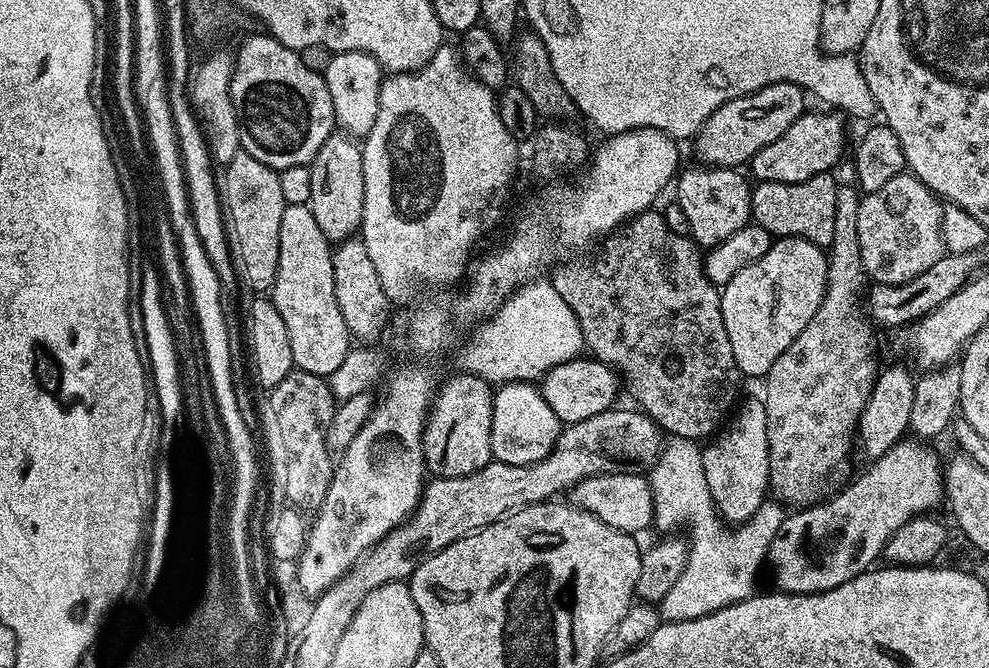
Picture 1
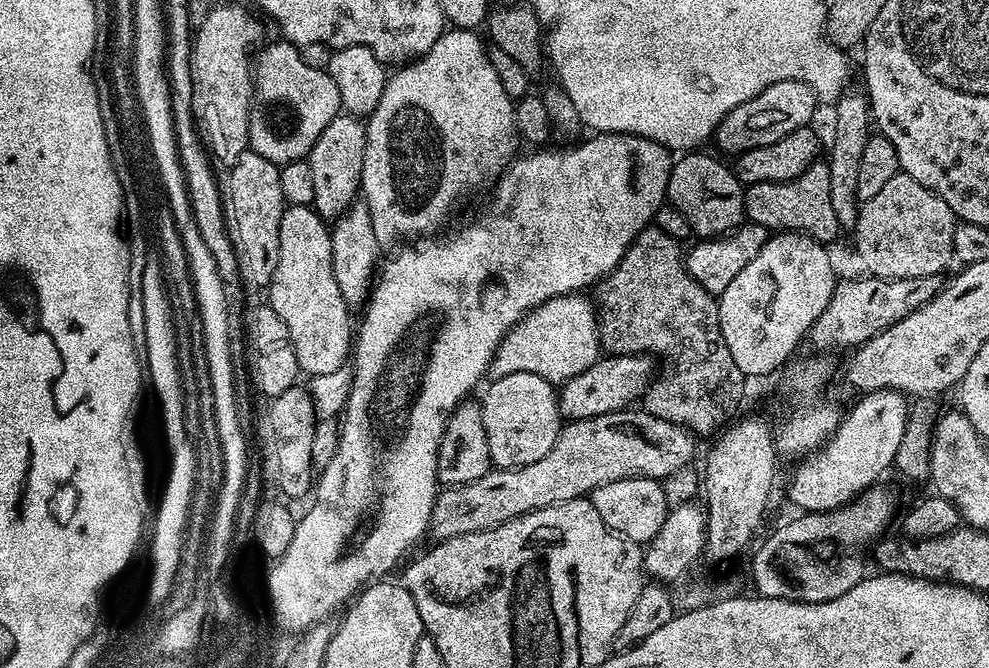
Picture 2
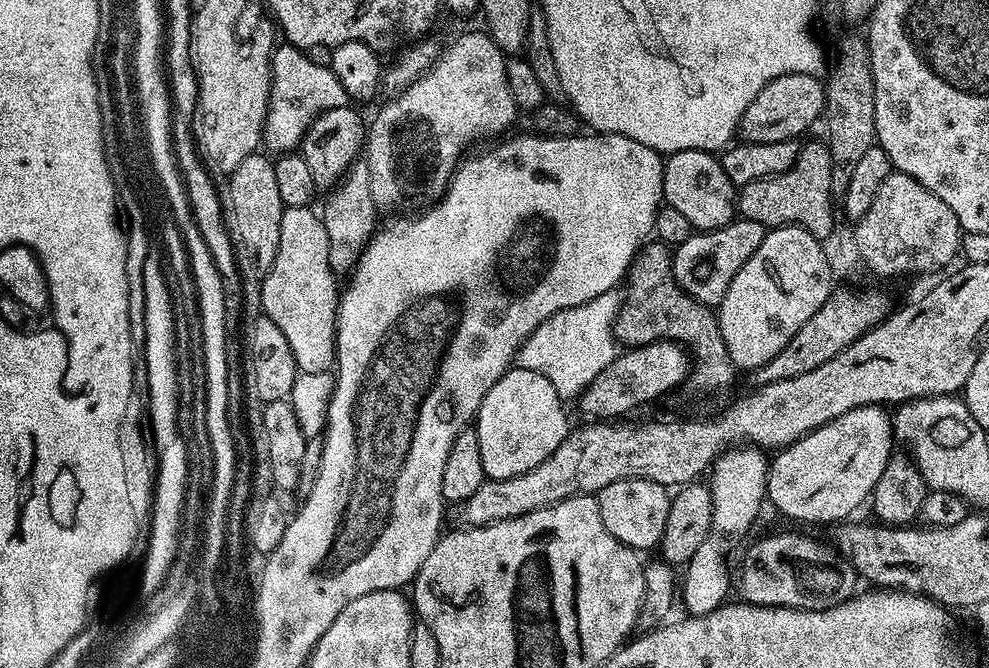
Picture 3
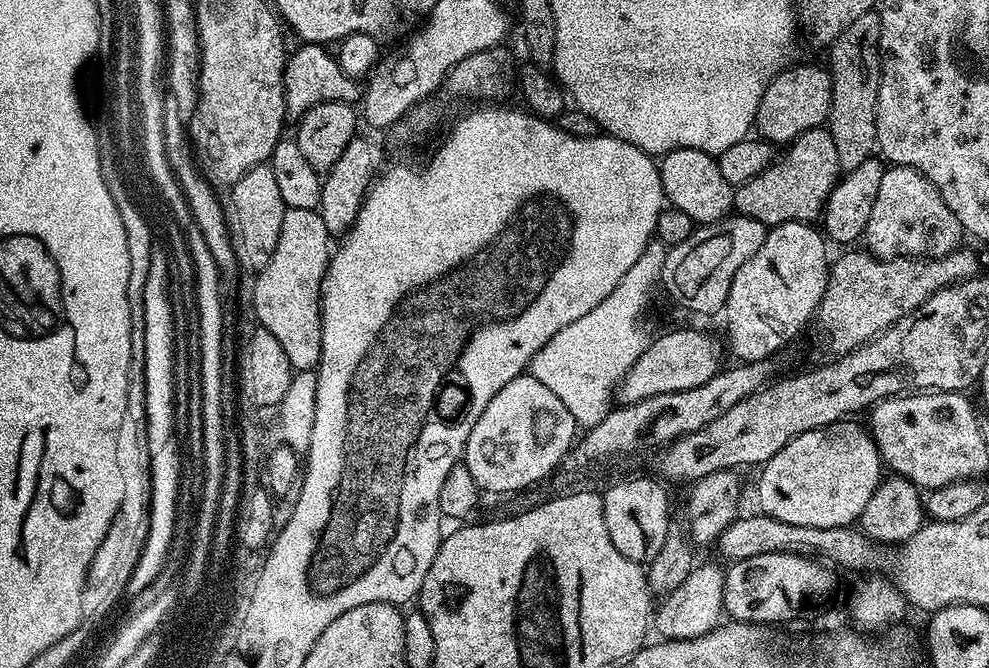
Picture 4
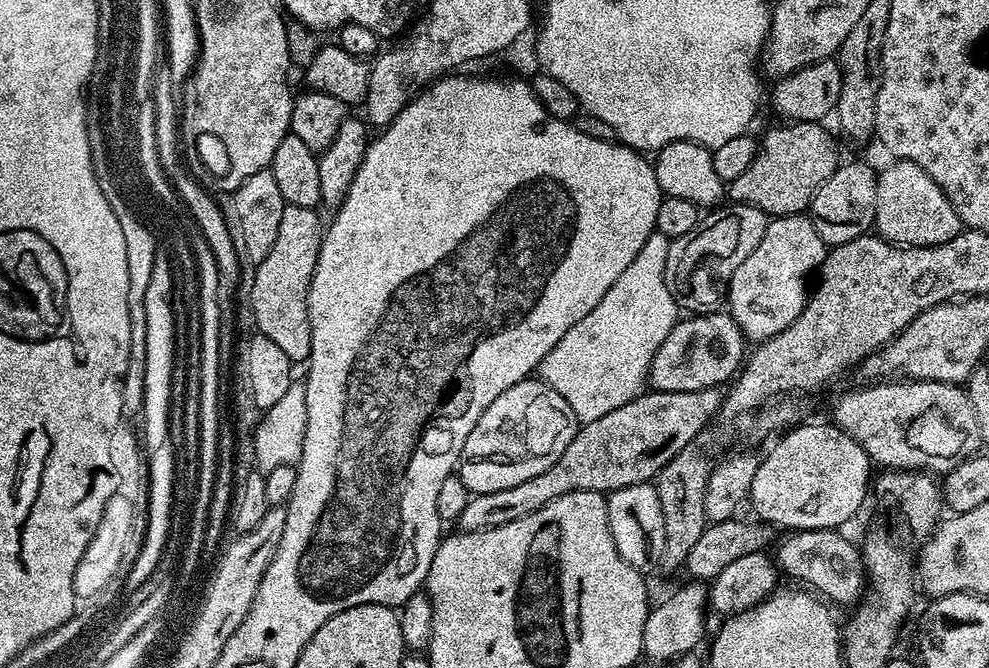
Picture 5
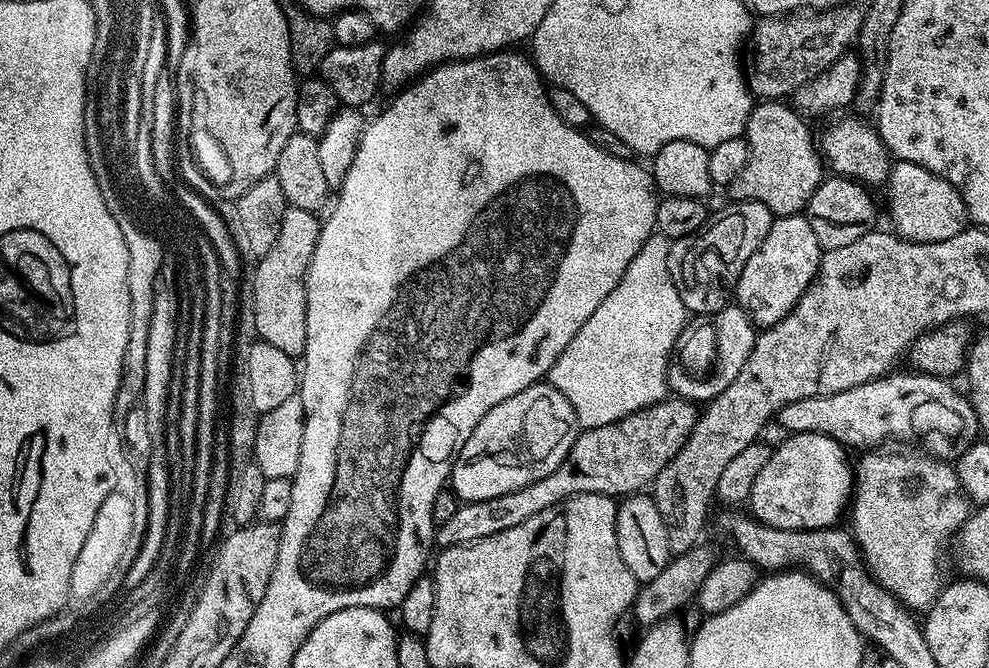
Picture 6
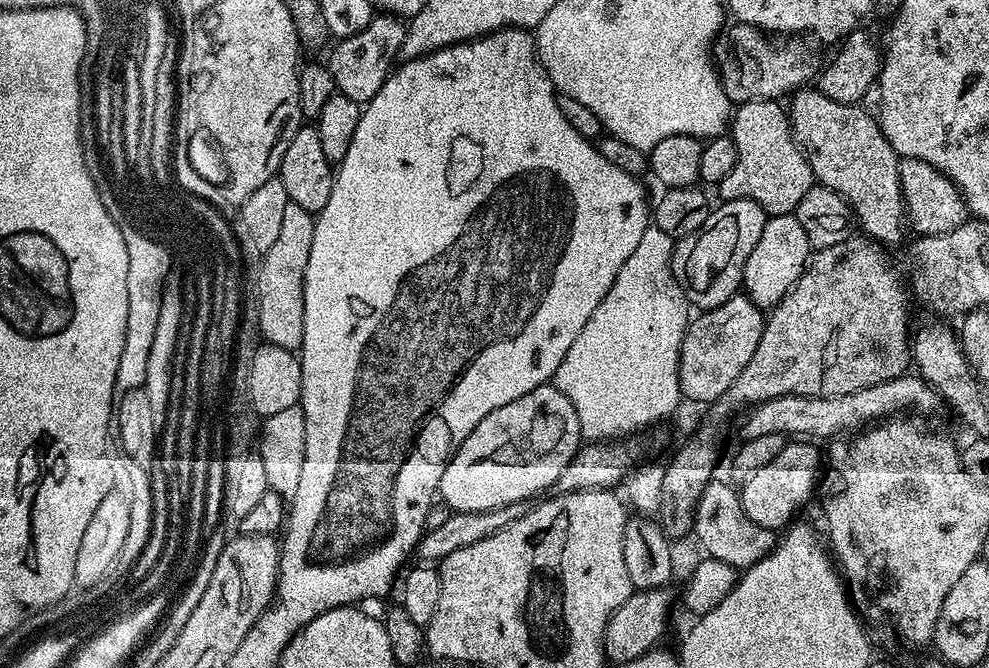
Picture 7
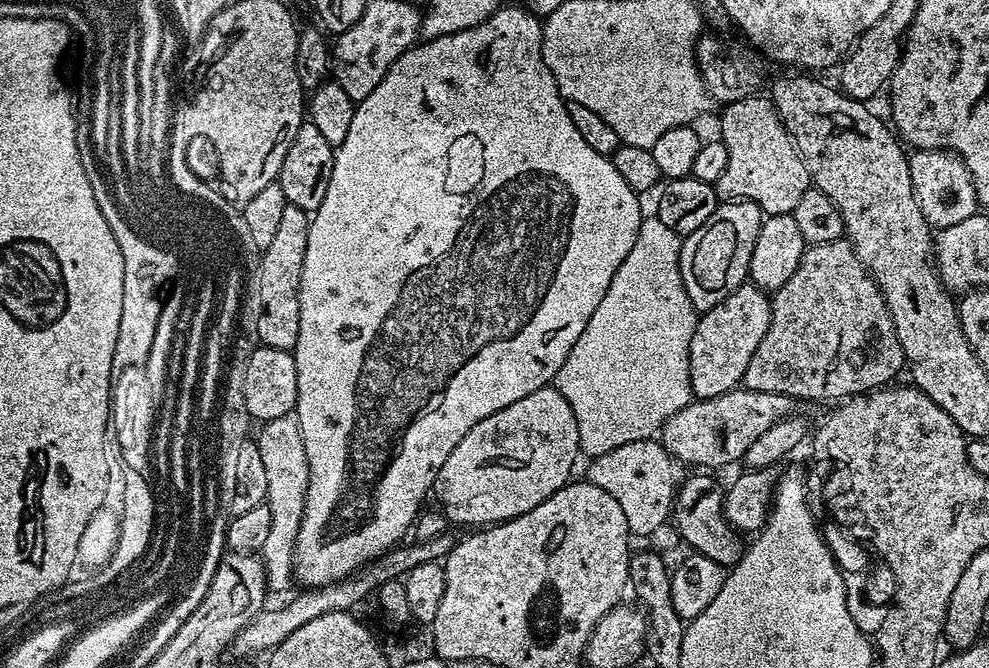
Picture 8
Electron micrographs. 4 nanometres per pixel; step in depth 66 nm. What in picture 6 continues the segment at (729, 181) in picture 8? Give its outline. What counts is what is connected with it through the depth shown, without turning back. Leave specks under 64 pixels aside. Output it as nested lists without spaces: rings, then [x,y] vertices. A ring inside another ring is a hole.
[[[766,100],[757,103],[744,127],[743,137],[748,141],[746,166],[742,166],[742,170],[732,180],[732,183],[727,185],[726,192],[732,195],[729,197],[733,201],[762,202],[762,206],[772,211],[773,217],[801,215],[807,209],[814,190],[826,176],[826,165],[820,155],[817,141],[814,139],[814,132],[812,136],[807,123],[809,124],[809,121],[801,113],[780,100]]]

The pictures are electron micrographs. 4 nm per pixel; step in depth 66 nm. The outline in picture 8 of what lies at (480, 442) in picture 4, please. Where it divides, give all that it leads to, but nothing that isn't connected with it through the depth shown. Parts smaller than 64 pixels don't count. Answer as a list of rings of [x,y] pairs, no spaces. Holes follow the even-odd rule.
[[[555,386],[539,388],[534,390],[534,394],[526,394],[526,398],[518,398],[518,402],[510,402],[510,406],[498,410],[498,414],[490,414],[490,418],[482,418],[482,422],[478,422],[478,426],[474,426],[474,430],[470,430],[470,434],[466,434],[466,438],[462,438],[462,442],[458,442],[458,446],[454,446],[454,450],[450,450],[450,458],[446,458],[446,462],[442,462],[442,470],[438,470],[438,478],[432,484],[434,500],[436,496],[437,502],[440,503],[437,504],[439,511],[443,512],[453,525],[491,526],[501,524],[503,520],[513,520],[515,516],[521,516],[534,510],[534,506],[546,502],[546,498],[550,498],[550,494],[554,494],[559,488],[569,483],[571,476],[568,475],[571,474],[572,467],[576,464],[576,456],[580,455],[578,422],[574,422],[574,410],[570,410],[570,402],[566,402],[566,398],[562,398],[562,394],[558,394]]]

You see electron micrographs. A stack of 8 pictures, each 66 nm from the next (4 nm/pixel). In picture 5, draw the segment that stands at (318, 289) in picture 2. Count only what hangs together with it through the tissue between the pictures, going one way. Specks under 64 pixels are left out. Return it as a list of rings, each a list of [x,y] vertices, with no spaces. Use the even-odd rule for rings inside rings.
[[[285,204],[282,210],[282,223],[278,226],[278,234],[274,238],[274,246],[270,246],[270,254],[266,254],[266,262],[258,266],[255,276],[251,277],[252,284],[252,316],[256,319],[257,333],[270,338],[294,362],[303,361],[310,354],[312,335],[310,326],[306,323],[306,294],[310,290],[312,270],[318,262],[320,242],[322,239],[322,224],[320,228],[319,211],[306,206]]]

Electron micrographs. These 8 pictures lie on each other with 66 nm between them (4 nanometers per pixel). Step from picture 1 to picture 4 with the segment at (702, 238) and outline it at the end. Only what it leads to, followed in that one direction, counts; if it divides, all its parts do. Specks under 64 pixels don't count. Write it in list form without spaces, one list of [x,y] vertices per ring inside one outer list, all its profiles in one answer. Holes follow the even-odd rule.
[[[674,148],[659,157],[658,167],[665,201],[684,214],[690,214],[697,225],[713,224],[715,220],[722,220],[733,211],[734,186],[722,178],[717,157],[697,148]]]

